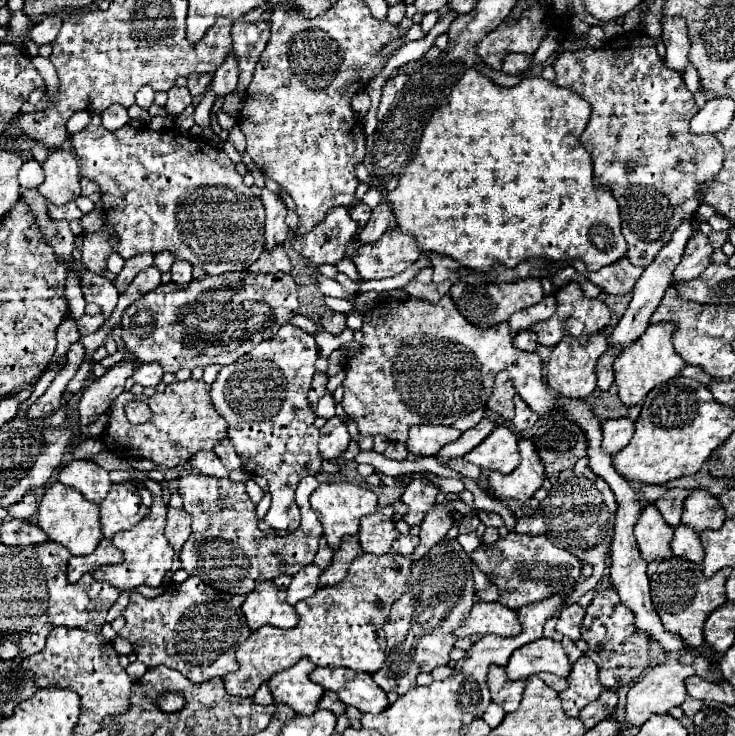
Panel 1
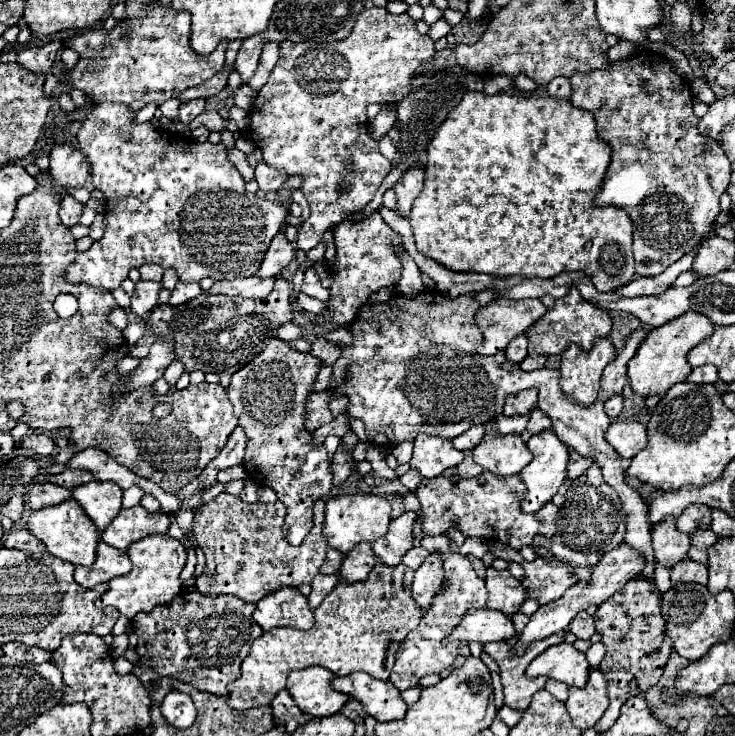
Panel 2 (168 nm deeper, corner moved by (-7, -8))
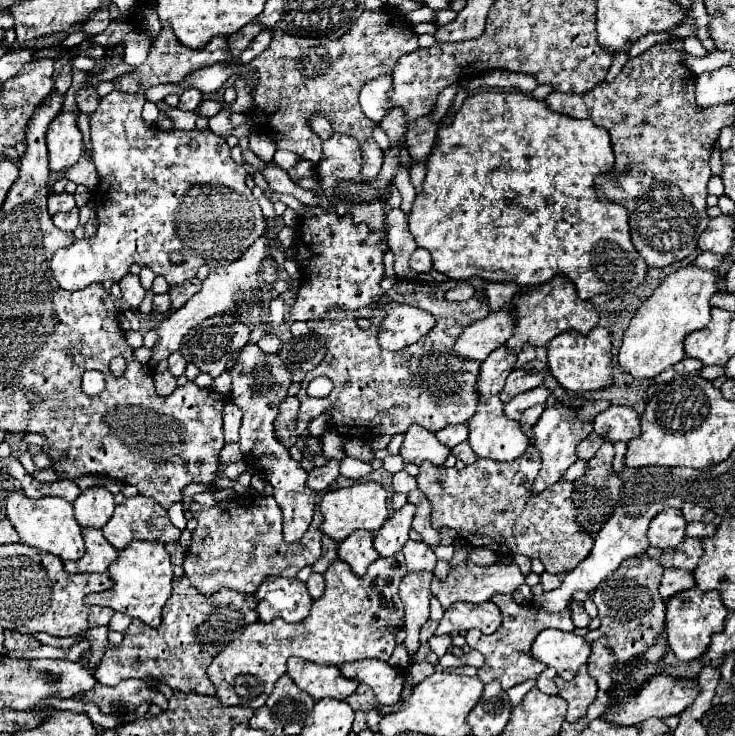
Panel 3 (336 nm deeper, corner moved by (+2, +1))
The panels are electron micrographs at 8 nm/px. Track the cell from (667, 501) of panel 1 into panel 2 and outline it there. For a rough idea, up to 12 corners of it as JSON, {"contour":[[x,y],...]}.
{"contour":[[691,504],[677,518],[679,532],[711,528],[711,508]]}

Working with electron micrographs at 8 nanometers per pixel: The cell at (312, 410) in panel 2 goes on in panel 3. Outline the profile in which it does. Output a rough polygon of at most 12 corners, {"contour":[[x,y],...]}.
{"contour":[[296,397],[282,401],[274,429],[286,443],[286,425],[296,421],[300,401]]}

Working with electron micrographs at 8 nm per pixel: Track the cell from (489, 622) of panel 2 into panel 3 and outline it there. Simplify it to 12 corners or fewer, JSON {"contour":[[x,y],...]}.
{"contour":[[492,601],[454,603],[436,635],[480,629],[494,633],[500,611]]}

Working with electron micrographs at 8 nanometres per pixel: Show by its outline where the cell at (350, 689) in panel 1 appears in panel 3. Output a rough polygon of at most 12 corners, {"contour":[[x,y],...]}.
{"contour":[[376,659],[342,665],[340,673],[374,691],[378,705],[400,701],[404,679]]}

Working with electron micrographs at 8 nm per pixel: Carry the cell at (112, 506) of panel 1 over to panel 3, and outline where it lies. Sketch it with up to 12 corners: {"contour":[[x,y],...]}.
{"contour":[[136,495],[102,527],[118,551],[134,539],[178,541],[166,509]]}

